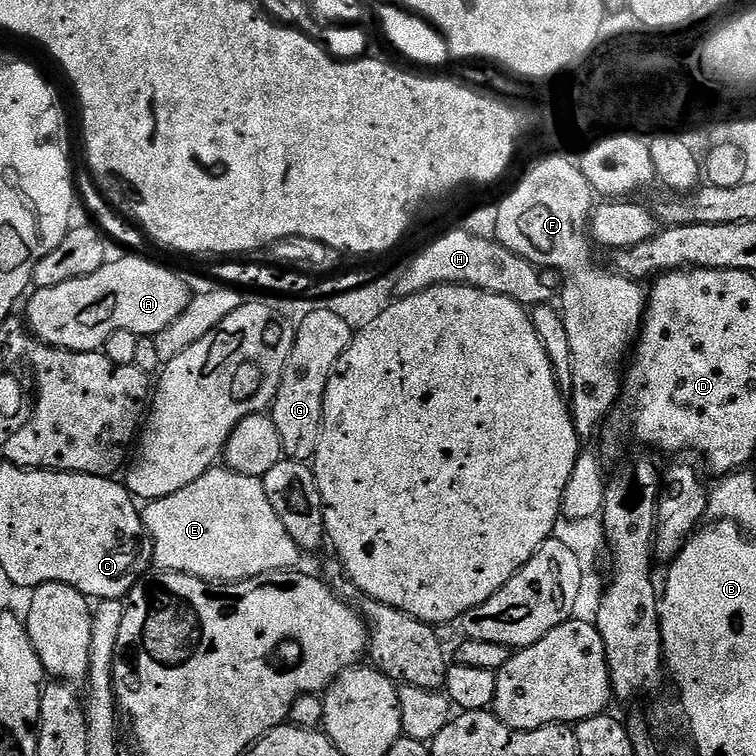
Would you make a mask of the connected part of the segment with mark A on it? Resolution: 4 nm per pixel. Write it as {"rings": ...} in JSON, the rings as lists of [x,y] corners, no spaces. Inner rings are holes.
{"rings":[[[127,254],[124,260],[104,264],[103,268],[86,278],[64,282],[59,286],[36,288],[27,299],[27,327],[35,339],[52,348],[70,349],[72,352],[95,352],[103,349],[107,338],[118,330],[130,330],[136,336],[155,337],[170,323],[181,316],[192,301],[193,294],[187,281],[170,269],[134,254]]]}

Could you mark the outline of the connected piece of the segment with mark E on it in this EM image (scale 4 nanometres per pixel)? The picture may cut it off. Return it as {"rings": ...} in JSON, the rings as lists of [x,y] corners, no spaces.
{"rings":[[[213,466],[202,478],[194,478],[190,486],[182,486],[178,494],[147,501],[142,515],[144,529],[152,537],[152,563],[162,572],[181,572],[218,584],[233,584],[271,572],[287,572],[302,559],[300,547],[286,534],[274,506],[270,506],[270,498],[266,498],[263,479],[234,472],[227,466]]]}

